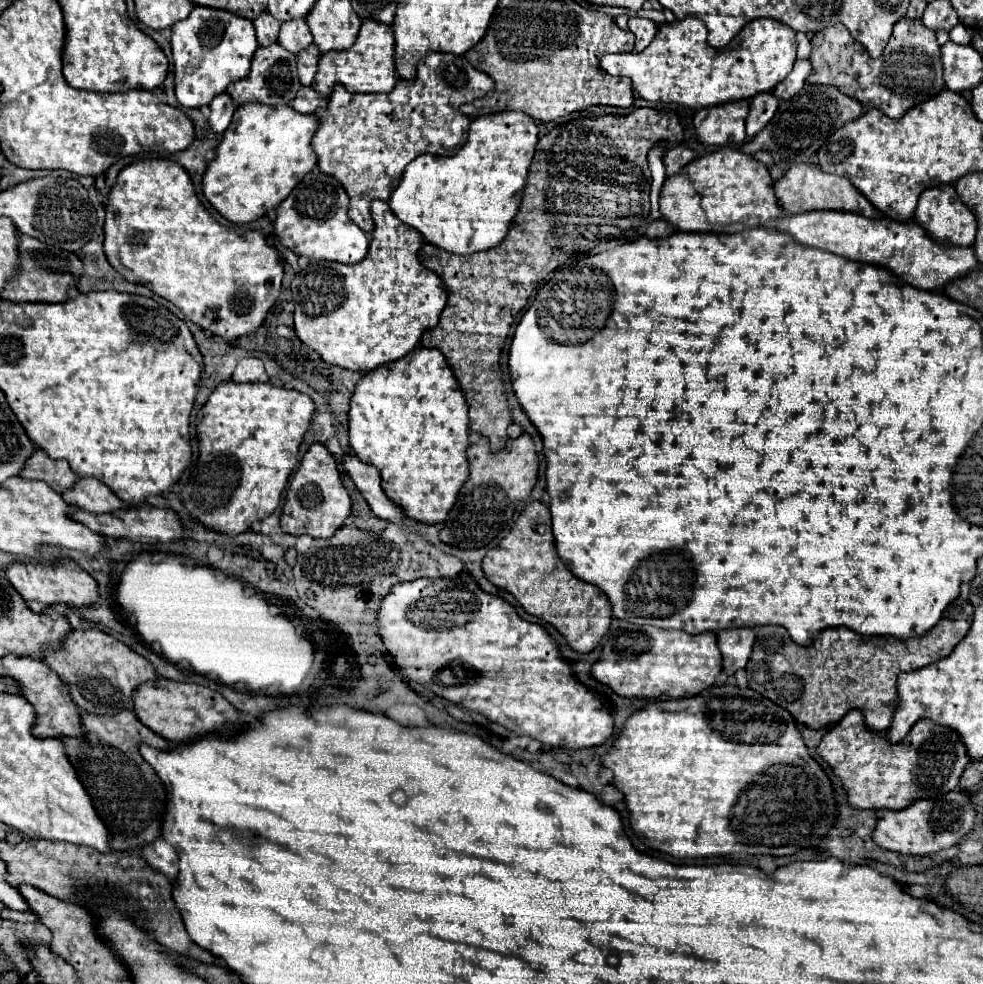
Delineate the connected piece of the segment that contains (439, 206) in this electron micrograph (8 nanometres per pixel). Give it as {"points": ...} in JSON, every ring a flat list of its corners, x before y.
{"points":[[503,110,477,116,467,144,455,156,421,154,407,164,389,206,399,220,419,230,437,248,475,254,503,242,521,206,539,128,525,112]]}

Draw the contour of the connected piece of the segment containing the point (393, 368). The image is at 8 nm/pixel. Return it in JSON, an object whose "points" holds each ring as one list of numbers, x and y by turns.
{"points":[[415,348,401,360,383,364,365,374,353,392,349,408,349,444,361,462,381,472,385,494,399,504,409,518,437,524,447,520,457,502,459,488,469,478,469,406,455,374,437,348]]}

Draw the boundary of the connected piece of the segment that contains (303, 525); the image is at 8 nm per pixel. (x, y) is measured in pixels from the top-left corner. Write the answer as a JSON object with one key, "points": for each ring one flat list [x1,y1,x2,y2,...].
{"points":[[313,444,301,460,299,470,293,474,287,490,287,500,281,514,281,528,287,534,309,534,313,538,329,538,333,536,345,520,351,516,351,498,347,488,341,482,339,466,335,456,323,446]]}

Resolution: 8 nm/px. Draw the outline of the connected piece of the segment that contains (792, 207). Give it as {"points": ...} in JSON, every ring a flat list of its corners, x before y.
{"points":[[793,164,775,184,775,196,787,214,801,214,809,210,849,210,867,218,879,218,879,210,843,176,827,174,815,164]]}

